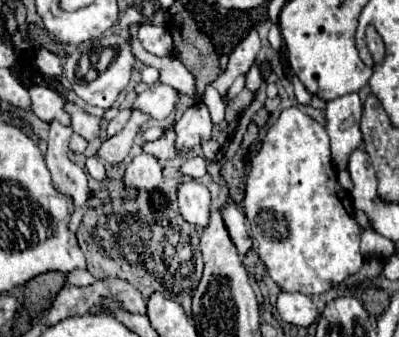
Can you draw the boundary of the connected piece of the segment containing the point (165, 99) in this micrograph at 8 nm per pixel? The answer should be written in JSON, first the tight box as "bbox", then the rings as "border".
{"bbox":[133,82,179,120],"border":[[[157,82],[135,96],[133,108],[147,114],[153,120],[165,120],[171,114],[171,110],[175,108],[177,98],[179,98],[179,94],[171,86]]]}

